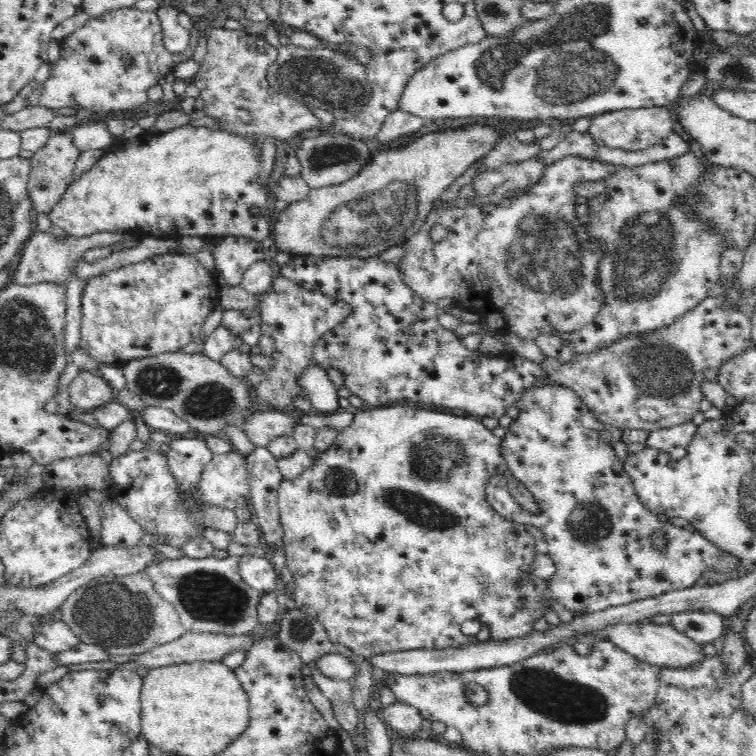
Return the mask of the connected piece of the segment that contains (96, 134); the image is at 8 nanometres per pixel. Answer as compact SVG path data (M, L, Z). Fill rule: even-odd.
M105 122L78 124L69 130L72 134L72 143L81 153L91 150L109 150L114 140L108 133Z

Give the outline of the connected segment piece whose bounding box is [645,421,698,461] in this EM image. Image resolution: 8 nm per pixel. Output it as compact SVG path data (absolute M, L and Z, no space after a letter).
M690 421L668 429L653 430L647 434L645 446L665 452L670 460L680 460L688 452L697 428L698 426Z

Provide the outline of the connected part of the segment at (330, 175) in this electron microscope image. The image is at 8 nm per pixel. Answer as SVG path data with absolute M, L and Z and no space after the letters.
M322 133L316 138L304 140L300 146L296 146L295 152L301 162L301 175L311 189L318 189L342 184L360 174L360 170L372 160L373 149L374 144L366 141Z

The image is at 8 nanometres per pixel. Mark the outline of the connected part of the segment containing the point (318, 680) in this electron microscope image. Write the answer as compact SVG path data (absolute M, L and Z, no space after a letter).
M312 659L308 666L310 666L311 676L315 684L330 700L333 714L341 728L347 731L350 736L356 736L358 734L359 715L352 701L353 691L350 681L336 680L324 675L318 667L318 659Z

